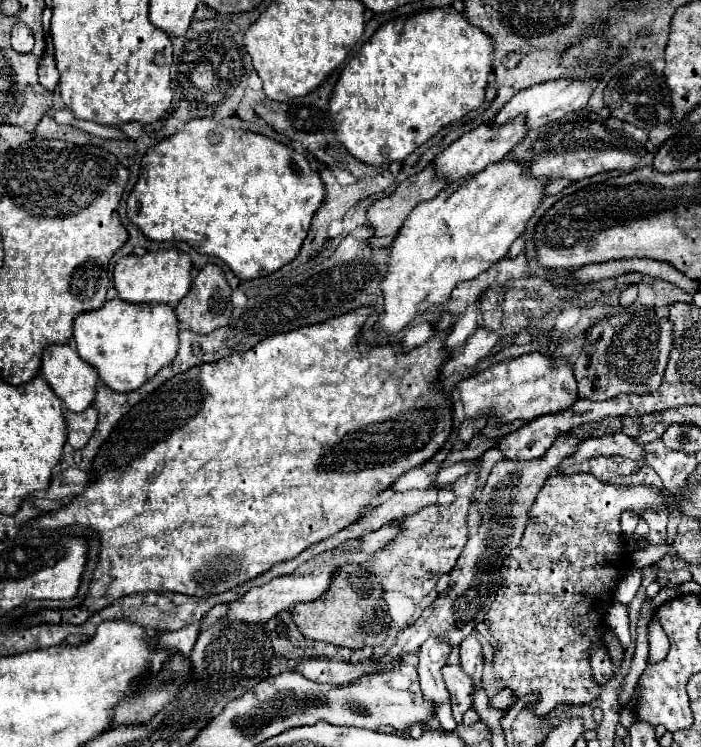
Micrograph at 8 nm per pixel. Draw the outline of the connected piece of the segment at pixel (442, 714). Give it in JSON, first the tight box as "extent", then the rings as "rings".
{"extent":[418,637,456,731],"rings":[[[430,637],[418,649],[418,675],[420,675],[422,691],[426,693],[426,697],[434,697],[436,701],[442,701],[442,709],[438,709],[436,719],[446,731],[456,729],[456,721],[450,711],[450,693],[442,679],[442,667],[446,665],[450,651],[452,651],[452,643],[448,643],[448,639],[444,637]]]}

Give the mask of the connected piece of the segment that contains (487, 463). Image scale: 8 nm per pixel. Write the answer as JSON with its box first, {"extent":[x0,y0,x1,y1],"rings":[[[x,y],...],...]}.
{"extent":[476,449,504,491],"rings":[[[490,449],[490,451],[486,451],[484,455],[482,455],[482,475],[480,475],[480,479],[478,479],[478,485],[476,485],[476,491],[482,491],[482,487],[484,487],[484,483],[486,483],[486,477],[488,477],[488,473],[490,473],[490,469],[496,465],[496,461],[500,461],[500,459],[504,459],[504,455],[502,455],[502,451],[498,453],[496,449]]]}

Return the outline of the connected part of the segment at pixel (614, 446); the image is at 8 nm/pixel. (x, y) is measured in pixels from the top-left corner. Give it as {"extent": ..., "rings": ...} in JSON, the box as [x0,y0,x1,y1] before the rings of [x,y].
{"extent":[562,433,648,467],"rings":[[[610,433],[604,437],[584,439],[578,445],[578,451],[574,453],[574,457],[566,459],[562,463],[562,467],[572,465],[572,463],[582,463],[586,459],[600,457],[600,455],[622,455],[622,457],[628,457],[632,461],[642,461],[642,459],[646,459],[648,451],[642,445],[638,445],[634,439],[626,437],[624,433]]]}

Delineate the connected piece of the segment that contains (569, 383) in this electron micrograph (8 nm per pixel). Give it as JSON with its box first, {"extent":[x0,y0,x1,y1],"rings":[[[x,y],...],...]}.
{"extent":[456,353,578,423],"rings":[[[526,353],[510,361],[494,363],[486,371],[480,371],[456,385],[464,405],[464,413],[474,417],[478,411],[496,411],[504,423],[522,419],[532,421],[546,413],[560,413],[574,405],[578,399],[578,385],[572,371],[572,363],[566,359],[554,359],[544,353]]]}

